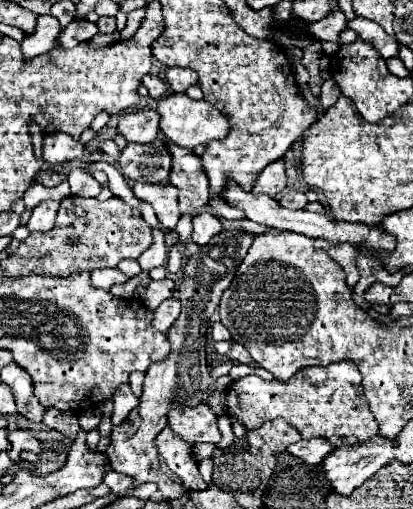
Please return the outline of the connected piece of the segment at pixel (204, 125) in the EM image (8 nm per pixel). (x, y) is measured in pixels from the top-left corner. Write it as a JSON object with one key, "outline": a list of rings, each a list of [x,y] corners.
{"outline":[[[170,93],[158,101],[156,111],[160,113],[160,131],[164,133],[166,139],[172,143],[184,147],[184,149],[194,149],[196,145],[206,145],[210,141],[226,139],[230,125],[228,119],[214,109],[208,101],[194,101],[186,93]]]}

